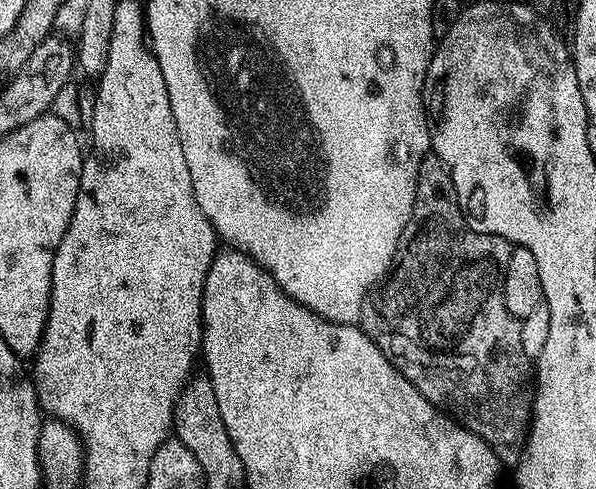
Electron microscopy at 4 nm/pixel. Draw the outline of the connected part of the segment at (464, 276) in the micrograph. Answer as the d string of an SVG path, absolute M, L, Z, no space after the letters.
M434 154L425 156L418 170L418 182L416 183L416 201L412 207L412 216L404 227L402 238L398 242L394 253L391 268L388 269L383 280L364 297L360 307L359 327L382 350L382 354L388 356L388 360L398 369L406 379L419 390L435 408L452 417L457 424L469 428L500 460L501 465L515 466L520 463L524 447L528 441L528 430L532 427L532 401L536 398L536 385L534 383L534 362L522 350L522 330L520 320L510 314L504 297L504 271L510 266L510 254L513 245L505 242L500 236L487 236L481 232L474 232L468 227L468 221L464 218L464 211L460 209L458 194L454 190L454 182L450 178L448 168Z

